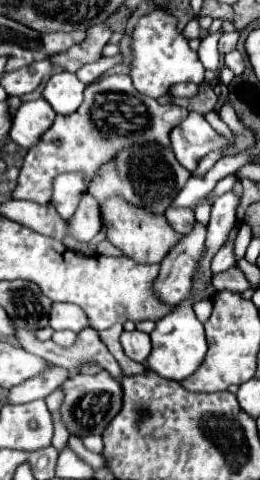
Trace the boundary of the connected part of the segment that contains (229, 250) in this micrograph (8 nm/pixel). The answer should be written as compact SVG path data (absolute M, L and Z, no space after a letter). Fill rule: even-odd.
M227 242L211 260L211 274L219 274L235 266L235 256L233 256L233 242Z

